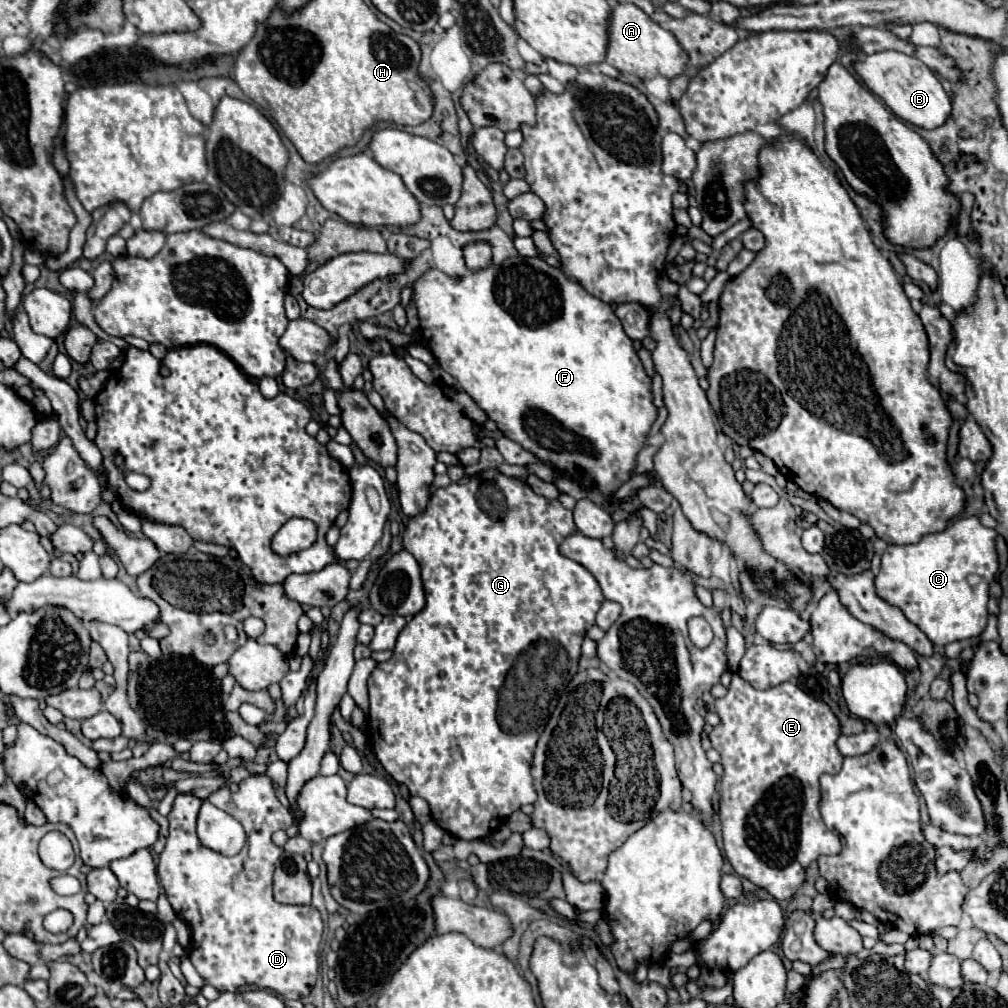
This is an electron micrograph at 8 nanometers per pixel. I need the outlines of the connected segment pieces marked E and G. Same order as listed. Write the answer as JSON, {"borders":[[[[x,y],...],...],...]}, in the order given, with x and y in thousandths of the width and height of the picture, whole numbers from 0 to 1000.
{"borders":[[[[727,669],[725,681],[721,685],[721,690],[715,694],[707,696],[707,706],[713,708],[715,718],[707,722],[707,726],[703,728],[707,742],[715,748],[715,758],[719,762],[719,768],[713,776],[713,812],[715,812],[715,819],[717,819],[717,837],[719,837],[719,847],[721,853],[725,855],[725,859],[729,861],[729,865],[741,873],[745,873],[749,879],[759,881],[769,893],[783,893],[791,887],[791,883],[795,881],[795,877],[799,875],[799,861],[811,853],[814,847],[830,847],[834,843],[834,835],[832,829],[828,825],[824,825],[814,812],[813,806],[813,794],[814,794],[814,780],[813,780],[813,770],[814,768],[830,768],[834,764],[836,758],[836,750],[830,744],[830,732],[834,730],[834,722],[832,722],[832,714],[828,712],[828,708],[824,706],[824,702],[816,696],[811,694],[803,688],[799,688],[793,681],[779,677],[773,679],[771,683],[763,683],[763,685],[749,685],[743,677],[739,677],[733,669]]],[[[483,464],[471,470],[469,474],[465,474],[463,480],[445,480],[441,484],[434,484],[432,490],[426,494],[422,508],[406,514],[406,520],[400,528],[402,546],[408,548],[418,562],[418,575],[424,599],[398,625],[390,643],[390,651],[384,657],[374,659],[366,671],[366,730],[372,750],[384,764],[384,768],[392,776],[402,778],[408,790],[424,794],[432,817],[451,831],[477,833],[491,825],[517,800],[531,798],[533,794],[533,786],[529,784],[529,772],[525,768],[525,754],[529,754],[531,738],[545,714],[545,698],[553,687],[553,679],[564,675],[572,667],[576,637],[584,621],[590,617],[590,609],[596,603],[596,597],[600,595],[590,571],[580,562],[555,548],[557,538],[570,528],[572,522],[568,518],[568,508],[563,506],[555,496],[545,496],[531,490],[519,474],[503,472],[493,464]]]]}

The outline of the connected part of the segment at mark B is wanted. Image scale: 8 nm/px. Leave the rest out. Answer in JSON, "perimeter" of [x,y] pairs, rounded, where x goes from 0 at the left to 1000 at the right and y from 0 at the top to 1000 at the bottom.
{"perimeter":[[[878,50],[862,54],[856,60],[850,60],[846,67],[860,83],[860,87],[872,97],[876,97],[876,101],[898,121],[924,129],[932,127],[943,113],[943,99],[938,87],[934,85],[930,75],[908,56],[890,50]]]}

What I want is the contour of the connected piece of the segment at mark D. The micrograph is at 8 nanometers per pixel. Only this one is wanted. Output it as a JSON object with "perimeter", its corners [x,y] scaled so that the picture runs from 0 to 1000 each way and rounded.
{"perimeter":[[[249,768],[237,778],[237,786],[227,786],[221,782],[205,792],[211,800],[223,804],[233,810],[243,825],[245,837],[243,843],[235,847],[235,851],[219,849],[209,841],[203,841],[195,831],[195,806],[203,794],[195,794],[195,790],[176,788],[172,802],[168,806],[168,831],[162,847],[158,849],[158,871],[164,887],[180,913],[184,913],[189,921],[189,944],[188,950],[195,960],[197,968],[203,976],[213,978],[217,984],[235,984],[237,980],[265,980],[271,982],[283,992],[299,992],[309,986],[314,968],[316,968],[316,937],[320,927],[320,911],[313,899],[289,899],[271,893],[271,861],[275,851],[281,847],[281,841],[269,835],[271,825],[283,823],[291,815],[291,808],[283,802],[271,784],[271,778],[261,768]]]}

